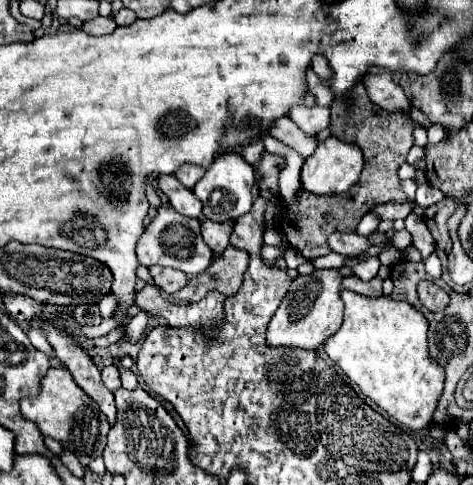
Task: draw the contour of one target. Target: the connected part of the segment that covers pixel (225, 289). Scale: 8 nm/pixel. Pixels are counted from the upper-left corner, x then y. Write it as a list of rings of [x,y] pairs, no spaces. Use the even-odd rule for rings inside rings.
[[[227,246],[223,254],[215,256],[211,266],[203,274],[191,278],[187,286],[175,292],[171,298],[175,304],[187,304],[201,300],[211,290],[219,290],[225,296],[233,296],[239,290],[239,284],[243,282],[247,266],[249,254],[233,246]]]

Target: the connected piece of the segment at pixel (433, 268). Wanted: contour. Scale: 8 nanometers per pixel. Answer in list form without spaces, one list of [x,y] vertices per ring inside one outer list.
[[[435,252],[425,260],[425,270],[427,270],[427,276],[429,278],[439,278],[441,276],[441,262],[435,256]]]

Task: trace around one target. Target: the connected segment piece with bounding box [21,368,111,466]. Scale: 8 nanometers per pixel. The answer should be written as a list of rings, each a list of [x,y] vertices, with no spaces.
[[[49,368],[41,382],[41,394],[35,398],[21,400],[21,412],[27,420],[35,422],[43,436],[51,436],[53,440],[61,442],[63,448],[77,454],[81,466],[87,466],[93,458],[103,454],[107,444],[109,420],[99,412],[99,406],[75,384],[71,372],[67,368]]]

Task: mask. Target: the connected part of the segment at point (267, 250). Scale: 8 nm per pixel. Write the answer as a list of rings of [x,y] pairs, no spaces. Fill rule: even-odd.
[[[263,244],[261,246],[261,258],[267,262],[267,264],[273,264],[277,258],[281,258],[283,256],[283,248],[273,248],[273,246],[267,246],[267,244]]]

